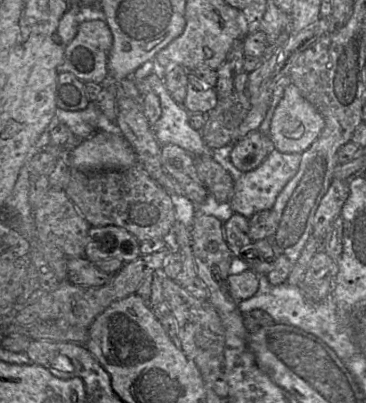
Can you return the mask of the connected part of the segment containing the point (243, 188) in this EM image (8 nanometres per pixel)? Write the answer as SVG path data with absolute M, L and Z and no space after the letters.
M274 149L256 169L234 177L234 193L229 202L229 210L246 218L270 210L281 190L296 175L300 161L299 153L281 153Z

